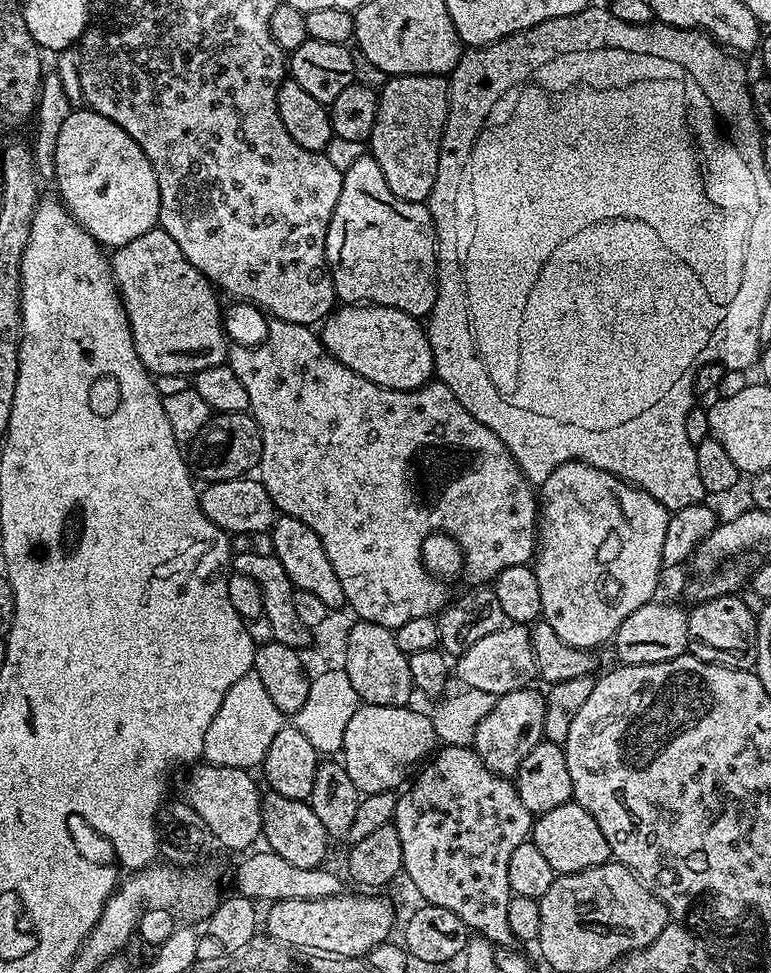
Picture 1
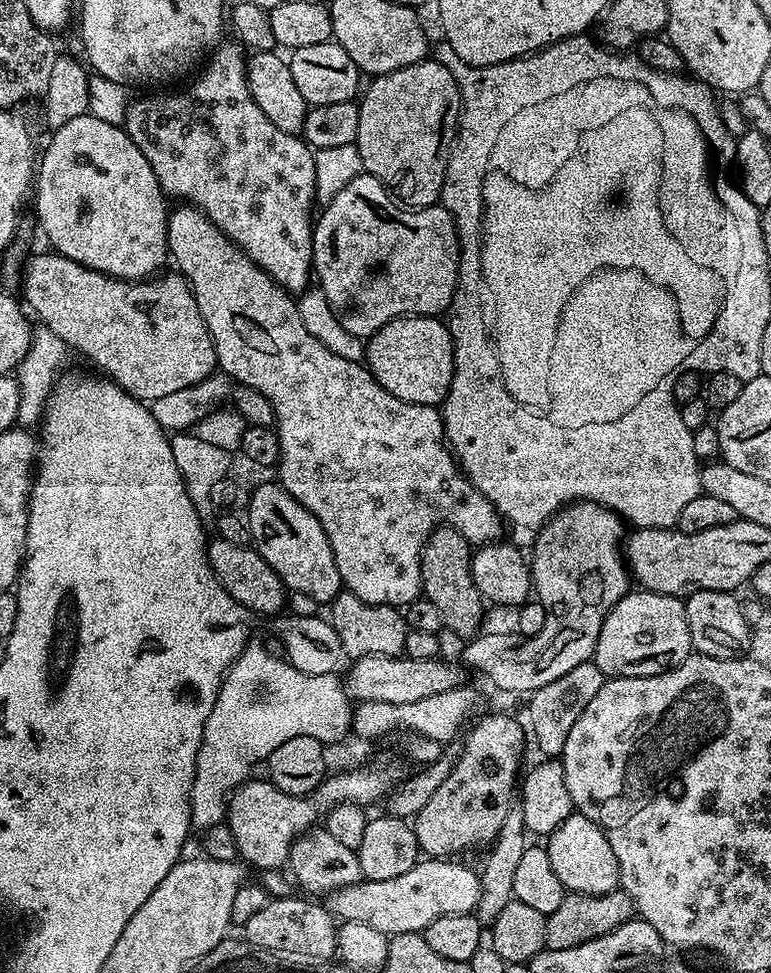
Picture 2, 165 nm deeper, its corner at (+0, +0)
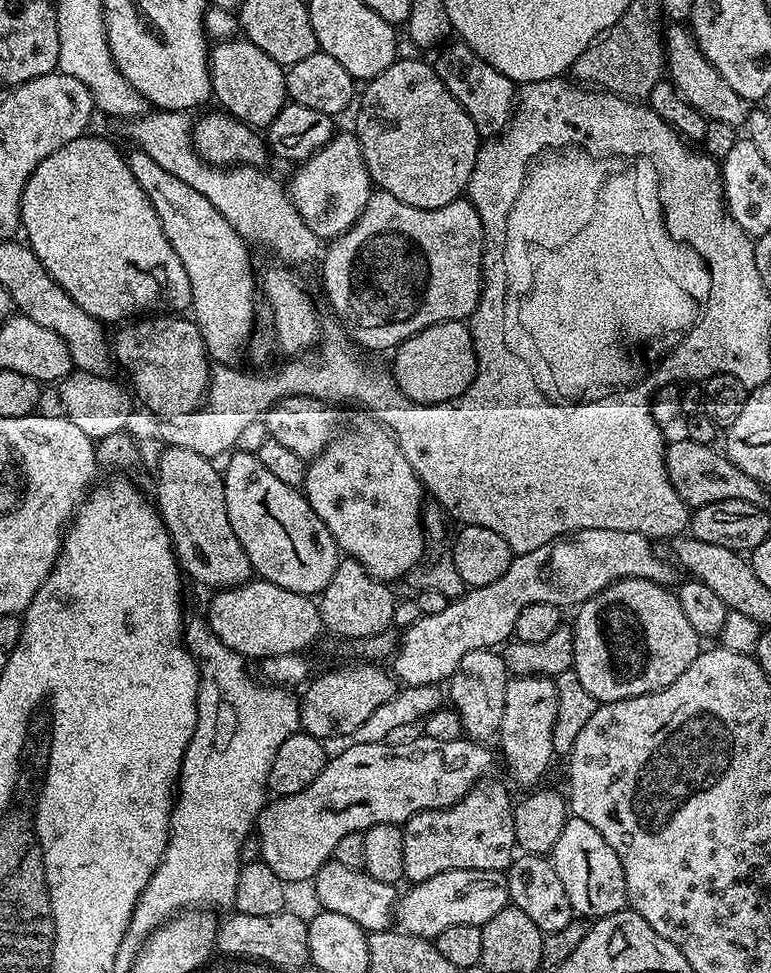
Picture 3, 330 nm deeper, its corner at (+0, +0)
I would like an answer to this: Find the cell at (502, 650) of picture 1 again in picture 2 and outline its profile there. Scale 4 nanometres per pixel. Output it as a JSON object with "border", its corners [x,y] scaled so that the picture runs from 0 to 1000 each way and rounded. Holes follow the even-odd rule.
{"border":[[[525,672],[518,674],[471,674],[467,678],[457,678],[449,706],[453,716],[466,721],[506,721],[525,724],[543,721],[546,717],[558,717],[563,713],[575,713],[578,709],[589,709],[603,702],[603,688],[595,681],[585,682],[577,676],[534,676]]]}

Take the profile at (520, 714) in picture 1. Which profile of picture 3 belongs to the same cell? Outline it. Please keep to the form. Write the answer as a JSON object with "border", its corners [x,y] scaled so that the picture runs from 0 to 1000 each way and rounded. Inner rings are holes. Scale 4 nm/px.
{"border":[[[639,800],[629,801],[617,807],[607,817],[601,818],[597,823],[582,830],[564,830],[556,835],[538,835],[536,839],[524,844],[524,864],[521,865],[521,882],[524,886],[524,904],[534,909],[545,909],[549,904],[563,902],[563,898],[573,898],[578,894],[641,894],[654,896],[658,894],[667,883],[667,873],[669,872],[669,858],[667,857],[667,822],[659,819],[659,814]]]}

